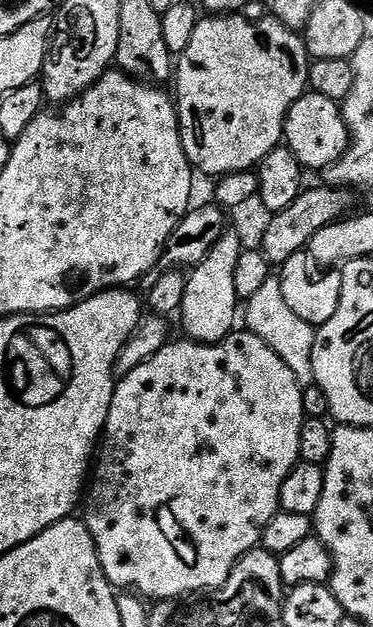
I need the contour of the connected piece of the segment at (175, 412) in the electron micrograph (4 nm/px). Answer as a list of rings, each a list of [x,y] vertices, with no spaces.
[[[235,331],[215,345],[200,345],[189,339],[181,340],[182,341],[171,340],[163,349],[156,351],[156,355],[152,355],[144,363],[140,363],[140,367],[136,367],[136,371],[125,374],[125,376],[115,384],[114,394],[112,395],[112,407],[108,411],[106,428],[102,431],[100,448],[96,453],[96,464],[92,469],[93,480],[89,482],[88,488],[84,493],[84,509],[86,505],[84,520],[88,531],[92,535],[92,539],[96,543],[100,567],[104,571],[106,578],[110,580],[115,590],[133,591],[135,594],[141,595],[146,599],[155,597],[153,600],[158,603],[167,601],[173,597],[198,595],[203,591],[219,589],[228,579],[228,575],[234,572],[235,563],[237,563],[244,554],[249,553],[251,549],[259,548],[262,536],[264,535],[264,527],[268,527],[268,523],[280,512],[278,508],[278,504],[280,503],[280,487],[284,483],[284,479],[288,479],[288,475],[293,471],[295,465],[297,465],[300,460],[298,456],[300,431],[302,430],[302,422],[307,420],[307,415],[304,411],[304,403],[302,402],[303,386],[298,384],[296,375],[292,375],[292,367],[288,367],[288,363],[284,363],[284,359],[280,359],[280,355],[276,355],[276,351],[272,351],[272,347],[268,347],[268,343],[264,343],[264,339],[260,339],[255,333],[249,331]]]

